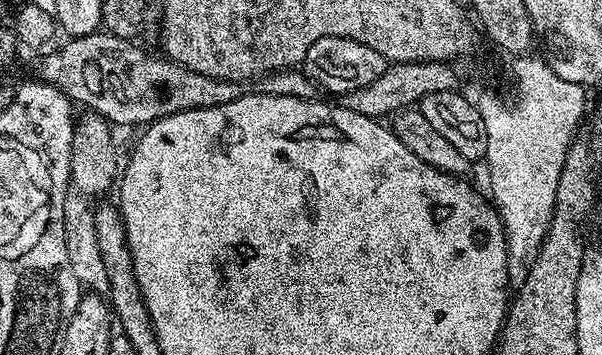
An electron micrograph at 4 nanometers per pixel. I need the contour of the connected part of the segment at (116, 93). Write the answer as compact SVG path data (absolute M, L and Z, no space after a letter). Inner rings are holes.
M106 30L77 36L66 42L64 48L49 53L40 62L38 79L59 88L76 105L84 104L84 109L103 116L112 126L146 126L169 114L221 106L249 92L246 83L197 74L170 58L150 56L145 49L138 48L135 40L114 36Z

